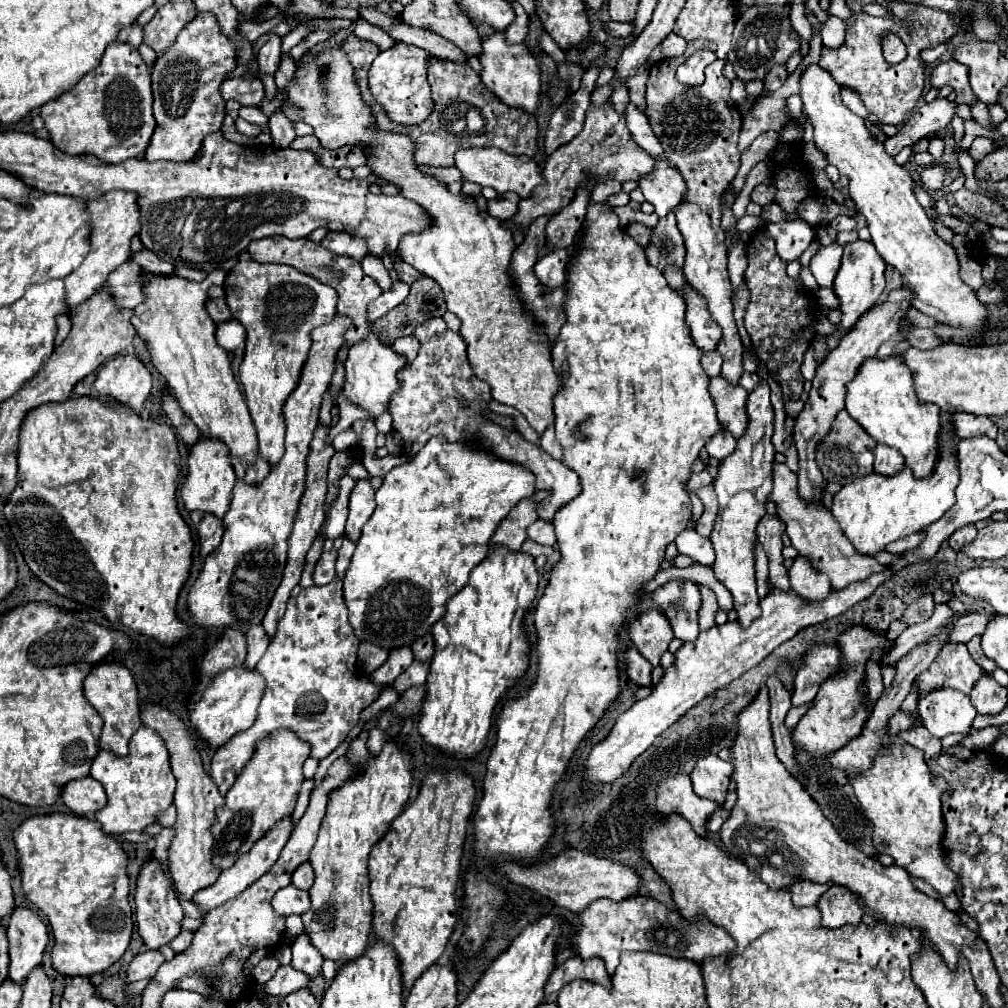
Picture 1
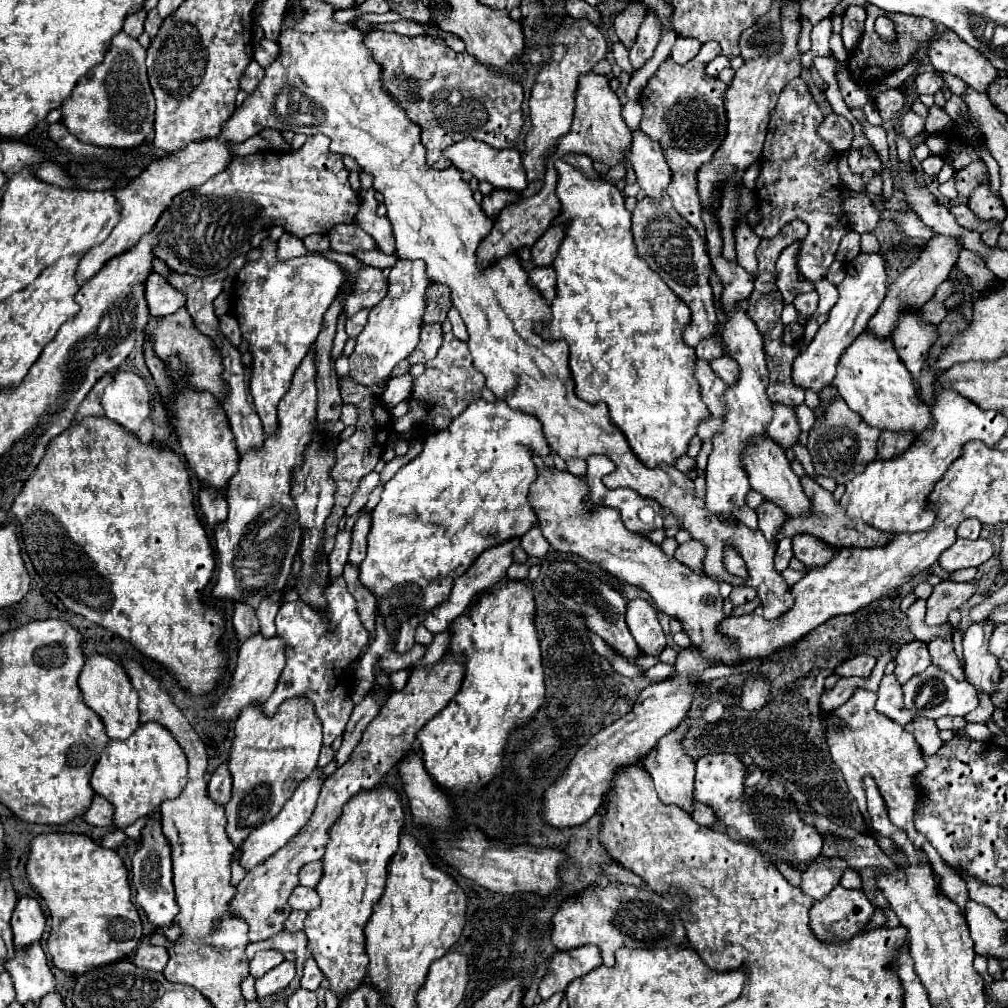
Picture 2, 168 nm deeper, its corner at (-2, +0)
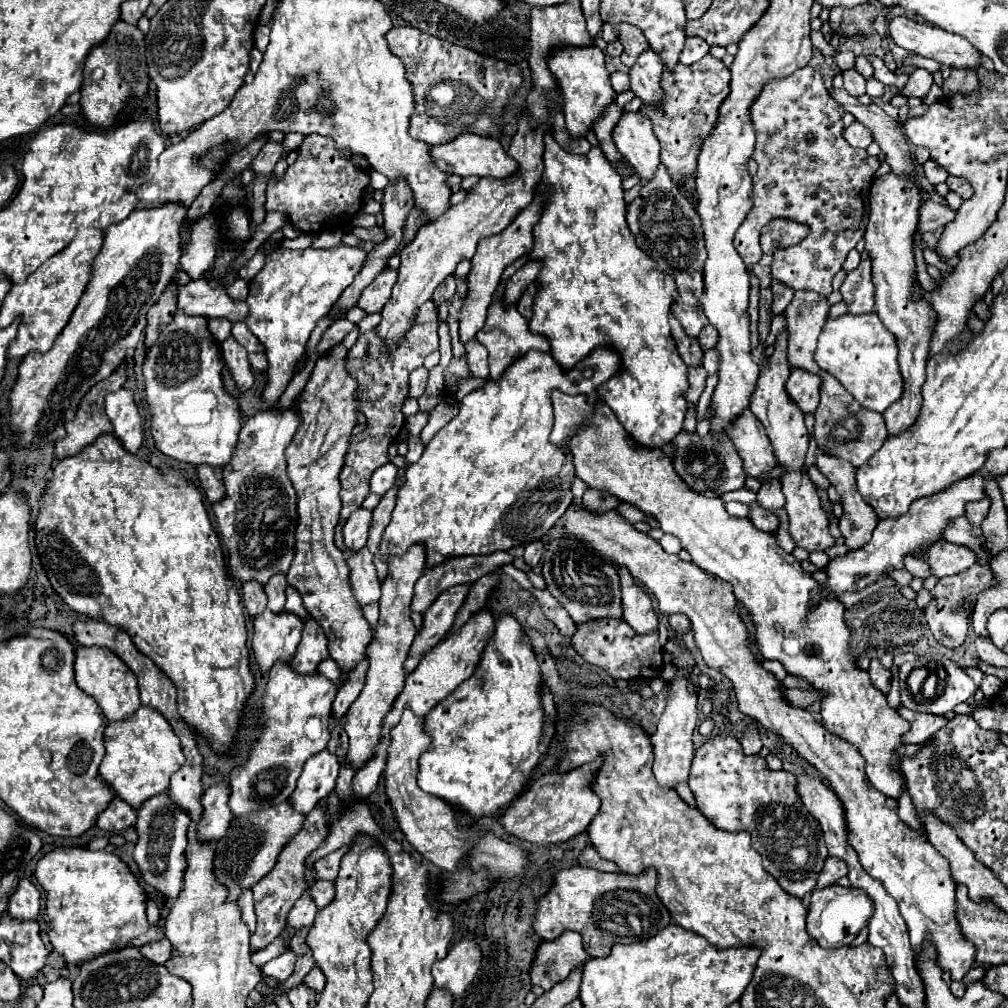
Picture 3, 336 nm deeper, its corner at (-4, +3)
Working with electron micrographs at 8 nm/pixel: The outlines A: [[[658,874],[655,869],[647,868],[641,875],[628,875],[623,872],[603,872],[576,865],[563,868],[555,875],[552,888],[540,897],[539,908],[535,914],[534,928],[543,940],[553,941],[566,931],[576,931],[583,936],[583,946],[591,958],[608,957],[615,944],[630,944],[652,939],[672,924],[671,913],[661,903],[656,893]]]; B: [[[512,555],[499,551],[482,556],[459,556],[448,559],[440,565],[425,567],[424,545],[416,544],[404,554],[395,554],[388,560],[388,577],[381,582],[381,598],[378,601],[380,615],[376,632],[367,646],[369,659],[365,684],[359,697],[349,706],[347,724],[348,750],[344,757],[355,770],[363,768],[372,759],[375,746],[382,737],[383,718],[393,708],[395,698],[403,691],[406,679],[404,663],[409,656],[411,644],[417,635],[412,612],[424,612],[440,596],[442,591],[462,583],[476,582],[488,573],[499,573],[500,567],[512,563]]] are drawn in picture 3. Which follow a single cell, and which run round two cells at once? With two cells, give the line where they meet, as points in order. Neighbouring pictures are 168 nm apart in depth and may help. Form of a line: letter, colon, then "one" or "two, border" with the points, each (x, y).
A: one
B: two, border (426, 569), (413, 585), (413, 593), (409, 605), (412, 611)

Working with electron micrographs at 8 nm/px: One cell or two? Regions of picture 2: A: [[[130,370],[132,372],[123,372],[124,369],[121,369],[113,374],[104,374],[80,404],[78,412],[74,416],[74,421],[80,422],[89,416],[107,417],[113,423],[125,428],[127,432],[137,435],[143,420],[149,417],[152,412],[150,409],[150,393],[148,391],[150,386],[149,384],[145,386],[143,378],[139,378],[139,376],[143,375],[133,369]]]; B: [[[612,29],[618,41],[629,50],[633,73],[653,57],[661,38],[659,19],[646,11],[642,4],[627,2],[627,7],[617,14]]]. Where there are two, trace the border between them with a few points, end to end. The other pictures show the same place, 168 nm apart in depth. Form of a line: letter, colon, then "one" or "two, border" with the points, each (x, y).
A: two, border (113, 374), (113, 378), (104, 388), (100, 398), (104, 416)
B: two, border (647, 12), (637, 30), (634, 44), (630, 50)

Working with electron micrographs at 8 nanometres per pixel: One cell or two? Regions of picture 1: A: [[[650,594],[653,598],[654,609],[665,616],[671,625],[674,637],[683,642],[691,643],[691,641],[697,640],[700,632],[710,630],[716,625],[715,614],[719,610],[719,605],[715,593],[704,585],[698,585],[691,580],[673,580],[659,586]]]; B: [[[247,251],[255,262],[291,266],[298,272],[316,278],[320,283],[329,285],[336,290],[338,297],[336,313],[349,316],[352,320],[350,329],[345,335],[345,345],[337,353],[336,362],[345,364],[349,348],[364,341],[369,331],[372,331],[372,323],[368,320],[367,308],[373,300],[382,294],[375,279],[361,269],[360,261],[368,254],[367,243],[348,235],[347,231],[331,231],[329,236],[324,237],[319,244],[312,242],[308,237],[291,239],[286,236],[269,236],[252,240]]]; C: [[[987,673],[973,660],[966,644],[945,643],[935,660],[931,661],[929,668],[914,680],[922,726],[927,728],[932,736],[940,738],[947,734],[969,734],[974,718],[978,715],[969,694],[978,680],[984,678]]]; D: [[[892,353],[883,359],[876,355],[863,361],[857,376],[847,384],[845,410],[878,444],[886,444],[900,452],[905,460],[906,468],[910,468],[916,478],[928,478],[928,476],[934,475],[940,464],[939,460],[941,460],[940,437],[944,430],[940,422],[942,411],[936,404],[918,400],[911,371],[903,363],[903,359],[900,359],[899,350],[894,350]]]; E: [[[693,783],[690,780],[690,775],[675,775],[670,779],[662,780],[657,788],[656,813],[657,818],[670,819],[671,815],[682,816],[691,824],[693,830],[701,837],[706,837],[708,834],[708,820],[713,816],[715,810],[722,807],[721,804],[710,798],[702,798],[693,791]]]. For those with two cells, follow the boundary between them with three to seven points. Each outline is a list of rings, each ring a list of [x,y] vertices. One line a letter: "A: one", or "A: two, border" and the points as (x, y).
A: two, border (699, 585), (701, 604), (698, 609), (697, 625), (700, 631)
B: two, border (319, 244), (335, 253), (348, 255), (359, 261)
C: two, border (968, 695), (954, 688), (945, 687), (940, 690), (931, 691), (918, 698)
D: one
E: one

